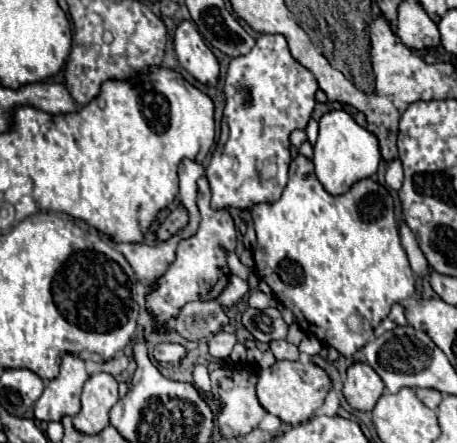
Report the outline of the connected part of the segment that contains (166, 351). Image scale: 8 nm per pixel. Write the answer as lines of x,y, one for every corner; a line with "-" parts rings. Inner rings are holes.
161,343
153,349
153,357
159,363
177,363
185,355
185,347
175,345
175,343

